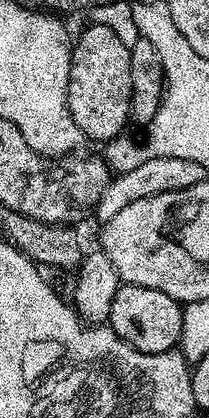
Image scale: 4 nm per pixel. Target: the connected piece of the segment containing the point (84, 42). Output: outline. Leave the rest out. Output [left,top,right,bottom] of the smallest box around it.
[68,22,132,142]

